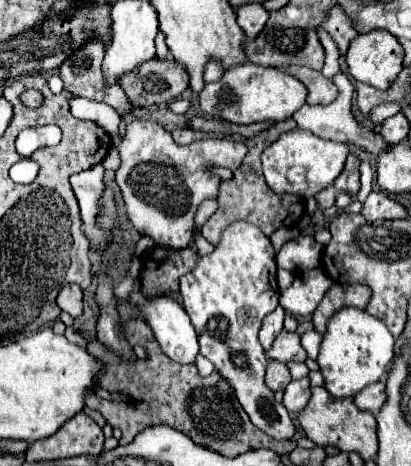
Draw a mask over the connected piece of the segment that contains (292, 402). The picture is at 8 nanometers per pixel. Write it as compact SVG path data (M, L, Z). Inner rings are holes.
M303 378L297 383L289 383L284 390L283 406L287 408L287 412L295 418L297 414L301 414L307 406L307 402L311 398L311 385L307 378Z

